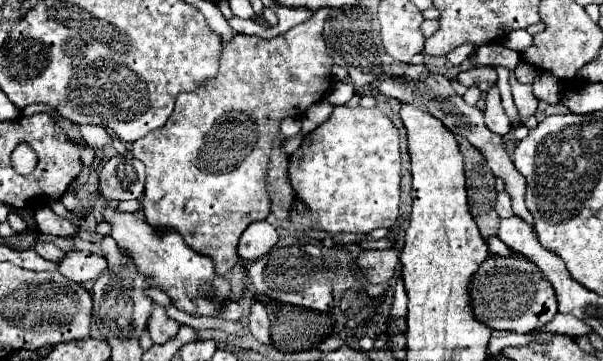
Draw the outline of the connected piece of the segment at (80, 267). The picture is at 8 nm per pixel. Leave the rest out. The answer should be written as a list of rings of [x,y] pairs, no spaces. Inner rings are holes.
[[[83,250],[67,252],[65,260],[59,266],[61,266],[59,272],[63,276],[67,276],[69,280],[75,280],[79,284],[95,280],[107,268],[103,256],[93,254],[93,252],[83,252]]]

